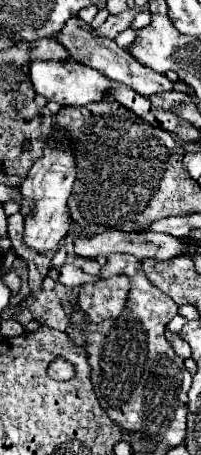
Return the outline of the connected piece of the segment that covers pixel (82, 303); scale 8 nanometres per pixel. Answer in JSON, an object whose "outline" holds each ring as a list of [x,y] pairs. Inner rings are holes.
{"outline":[[[117,275],[107,281],[81,285],[77,291],[77,303],[93,323],[101,323],[105,319],[115,319],[117,313],[125,309],[127,293],[129,277]]]}

